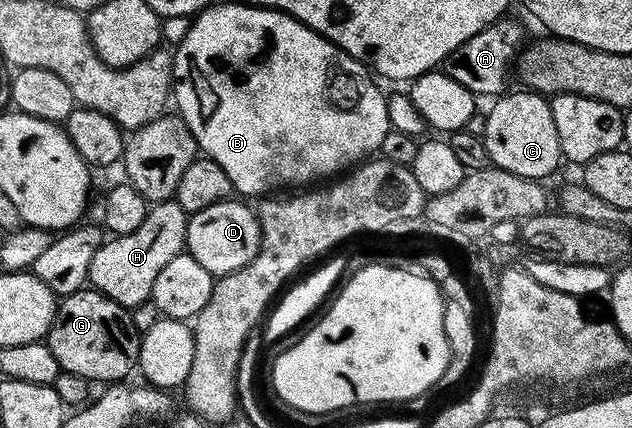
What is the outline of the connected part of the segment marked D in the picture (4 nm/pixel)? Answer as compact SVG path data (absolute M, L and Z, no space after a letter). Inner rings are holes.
M234 200L212 203L212 207L204 207L204 211L189 214L186 223L185 252L190 253L192 259L196 259L196 263L216 279L252 263L262 242L257 212L251 206L249 209L245 200Z

